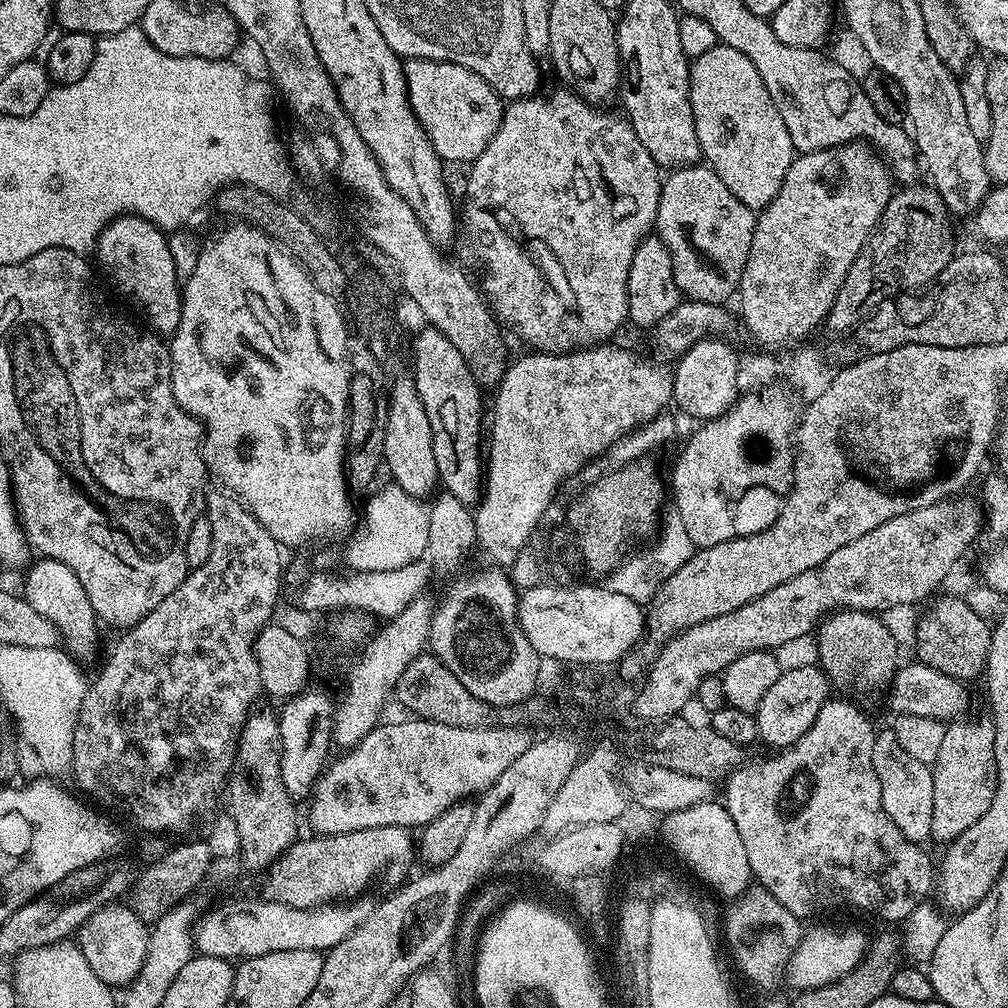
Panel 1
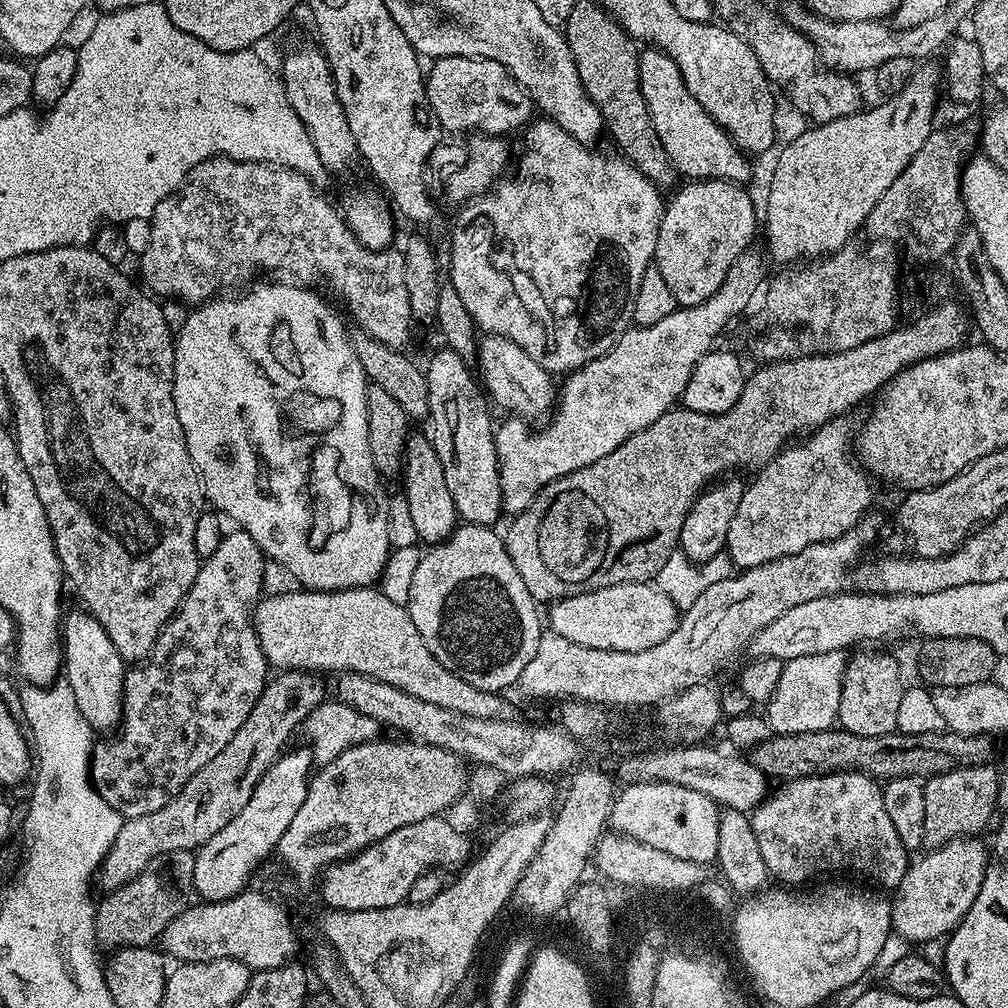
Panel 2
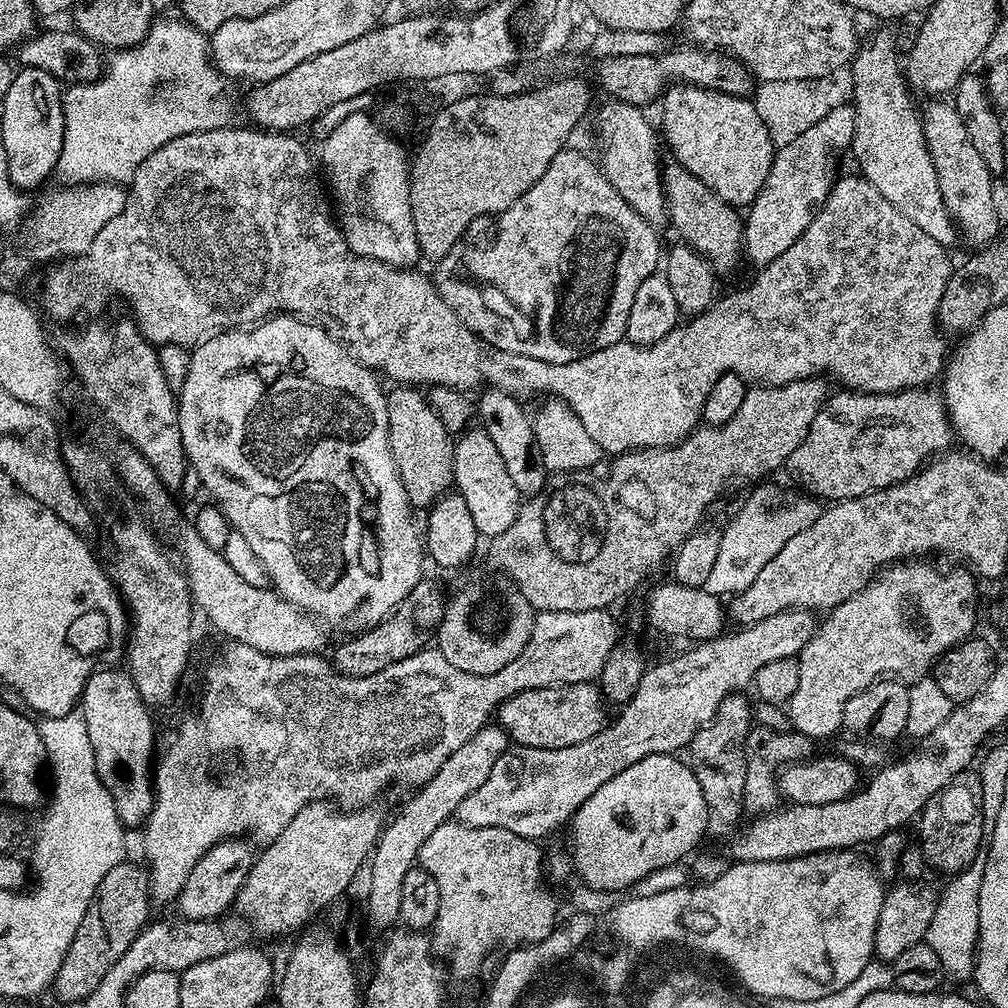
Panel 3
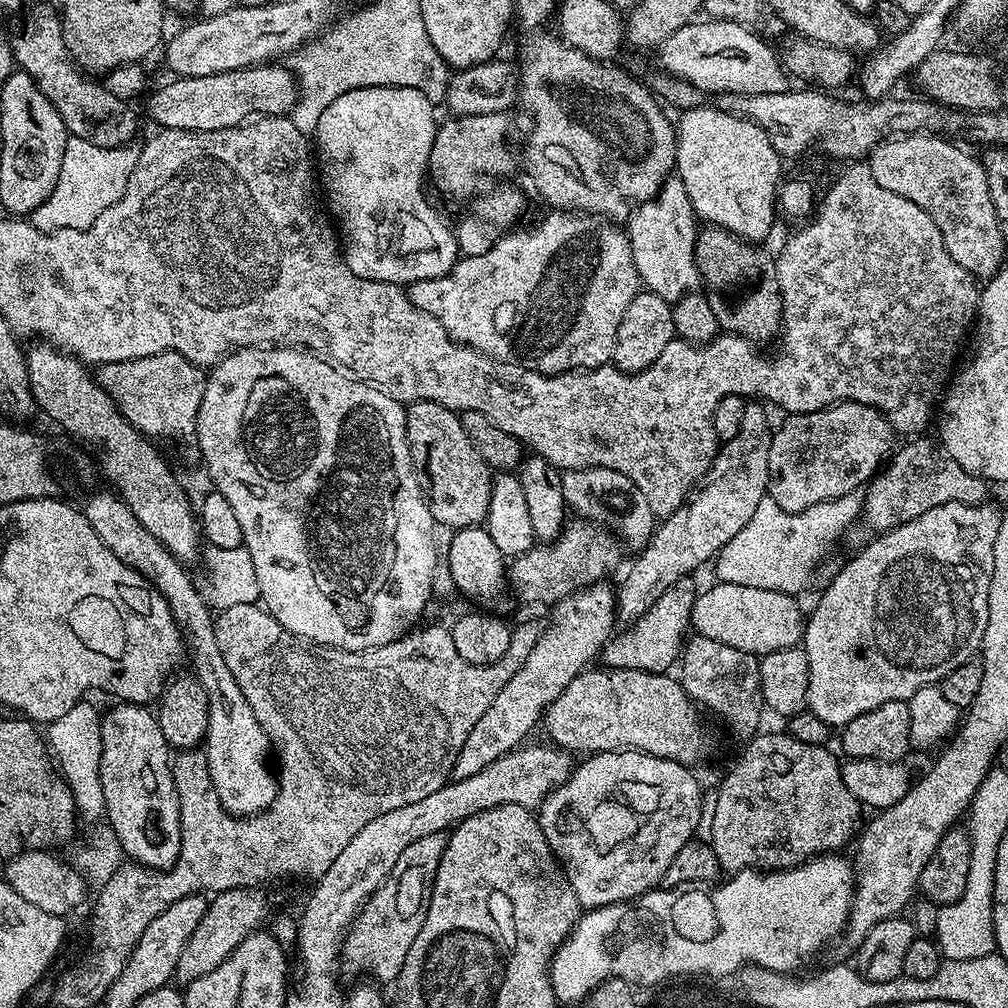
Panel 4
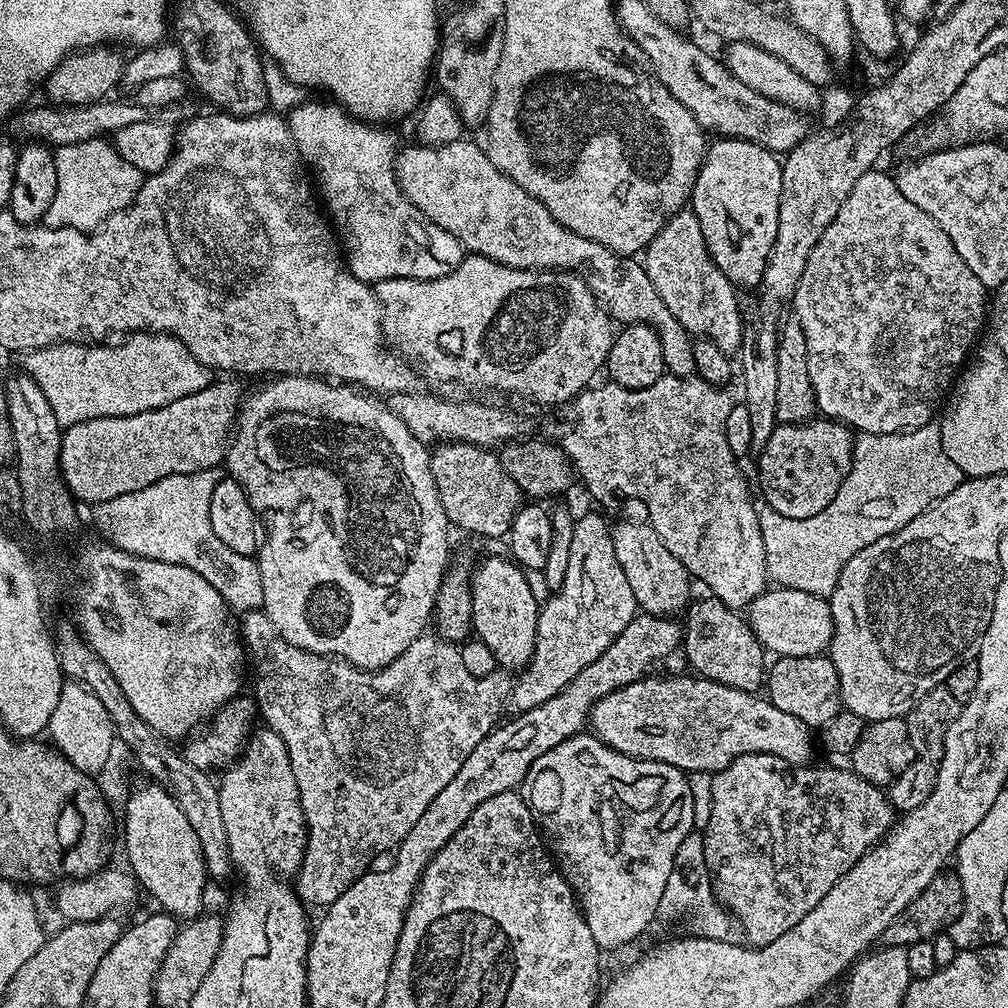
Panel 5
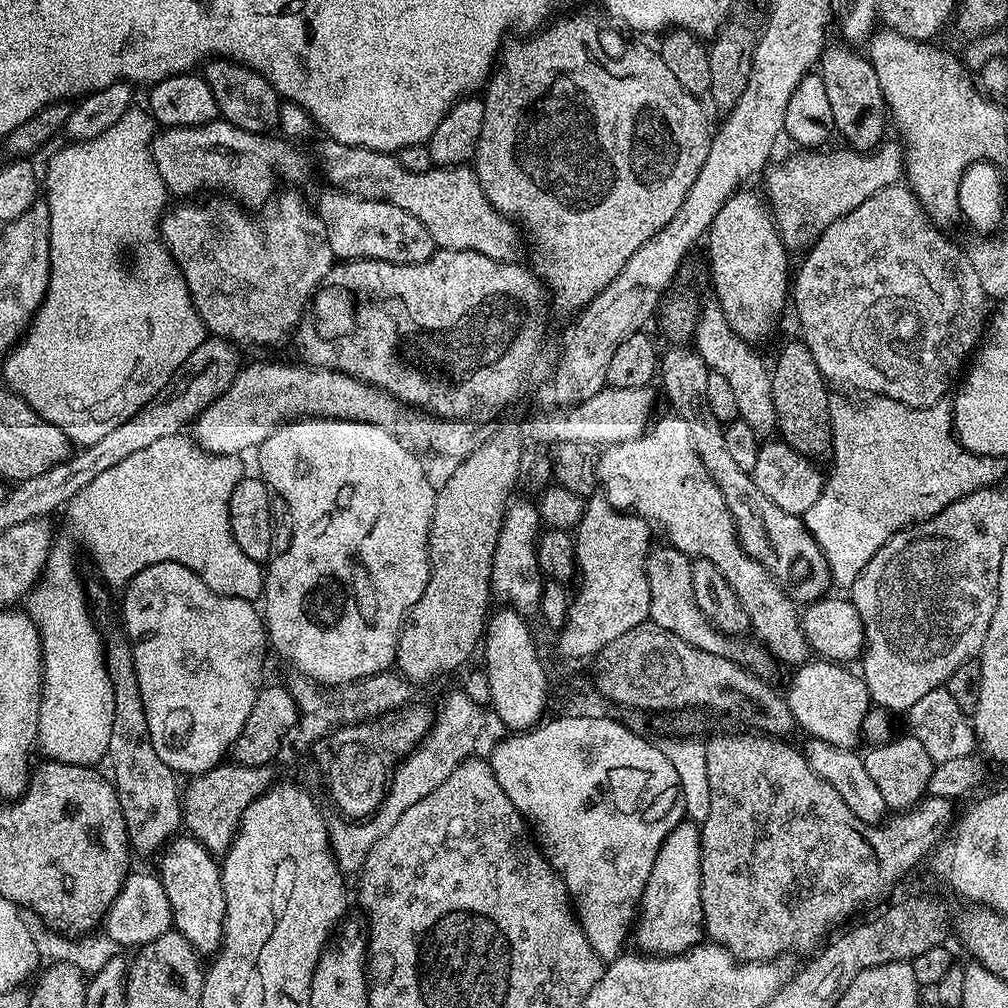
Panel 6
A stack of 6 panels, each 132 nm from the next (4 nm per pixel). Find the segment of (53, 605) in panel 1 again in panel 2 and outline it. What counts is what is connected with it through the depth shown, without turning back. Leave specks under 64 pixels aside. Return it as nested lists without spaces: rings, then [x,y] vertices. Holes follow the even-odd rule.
[[[87,610],[72,612],[62,620],[62,676],[74,690],[74,702],[93,730],[108,734],[124,717],[124,673],[126,662],[114,650],[110,634]]]

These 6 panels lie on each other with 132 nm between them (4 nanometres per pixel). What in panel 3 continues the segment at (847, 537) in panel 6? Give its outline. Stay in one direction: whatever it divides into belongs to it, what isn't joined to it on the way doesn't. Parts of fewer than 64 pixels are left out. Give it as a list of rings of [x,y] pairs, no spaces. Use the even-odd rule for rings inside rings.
[[[772,482],[757,483],[753,487],[756,489],[745,498],[744,505],[737,510],[736,517],[728,525],[723,525],[718,558],[715,559],[714,567],[703,586],[711,596],[728,598],[735,593],[744,592],[754,582],[754,578],[758,578],[758,570],[762,570],[762,566],[766,566],[766,562],[770,562],[770,558],[774,558],[774,554],[778,554],[778,550],[782,550],[782,546],[786,546],[786,542],[794,538],[794,534],[806,530],[820,517],[822,504],[819,499],[808,494],[799,494],[794,500],[787,500],[778,485],[768,483]]]

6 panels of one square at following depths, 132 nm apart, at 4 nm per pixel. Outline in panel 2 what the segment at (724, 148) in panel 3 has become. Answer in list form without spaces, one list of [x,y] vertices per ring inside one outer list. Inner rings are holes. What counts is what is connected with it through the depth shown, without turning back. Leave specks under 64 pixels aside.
[[[641,51],[638,78],[642,98],[646,98],[646,106],[652,115],[654,130],[658,130],[658,138],[662,138],[662,146],[681,177],[733,182],[744,182],[749,179],[749,159],[723,129],[716,125],[710,114],[702,110],[698,98],[694,98],[690,90],[686,90],[686,82],[678,66],[665,52]]]

